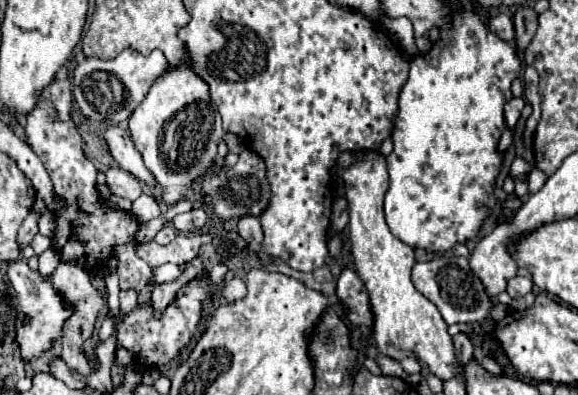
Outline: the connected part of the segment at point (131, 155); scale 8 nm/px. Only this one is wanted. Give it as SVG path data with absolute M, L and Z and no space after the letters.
M111 126L105 132L105 140L109 144L111 156L117 160L117 164L121 168L125 168L127 172L131 172L135 178L143 180L147 186L157 186L155 176L151 174L151 170L143 164L141 154L135 150L131 138L127 136L125 130L121 130L119 126Z

